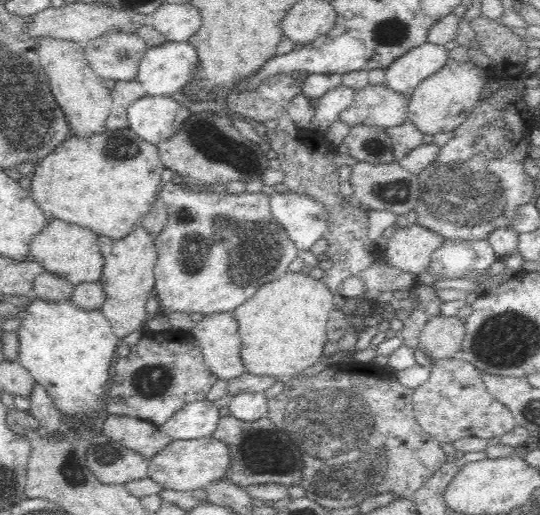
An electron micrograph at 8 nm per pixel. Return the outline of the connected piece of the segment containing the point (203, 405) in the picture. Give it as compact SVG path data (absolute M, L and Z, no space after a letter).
M192 401L178 409L161 427L172 441L212 437L221 415L212 401Z

